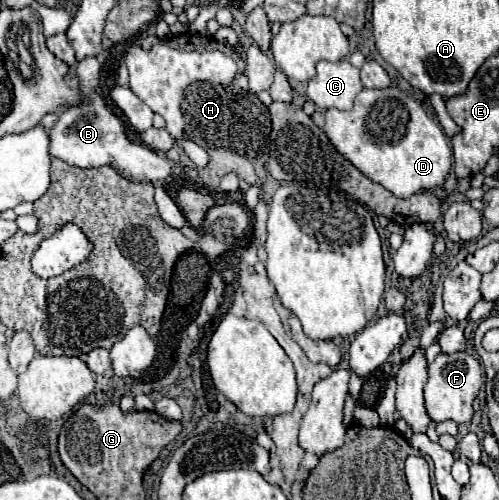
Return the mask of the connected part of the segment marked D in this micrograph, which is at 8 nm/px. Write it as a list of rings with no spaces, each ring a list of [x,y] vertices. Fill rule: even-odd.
[[[364,88],[348,112],[330,108],[326,110],[324,132],[334,148],[350,160],[364,176],[382,184],[398,198],[408,198],[420,190],[442,186],[454,164],[452,148],[444,130],[434,122],[426,110],[400,88],[386,90]],[[372,112],[372,126],[366,118]]]

